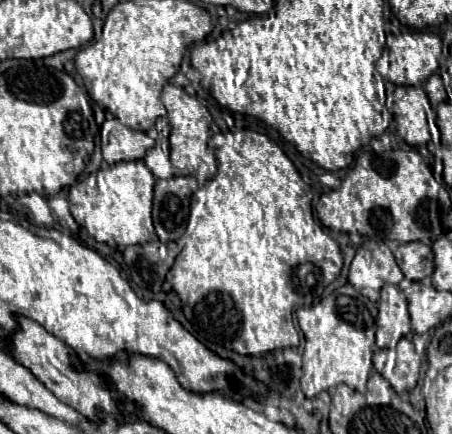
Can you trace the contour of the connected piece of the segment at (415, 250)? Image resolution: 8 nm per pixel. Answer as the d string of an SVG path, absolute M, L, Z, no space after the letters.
M401 243L395 251L395 259L409 281L421 281L433 274L433 252L423 243Z

